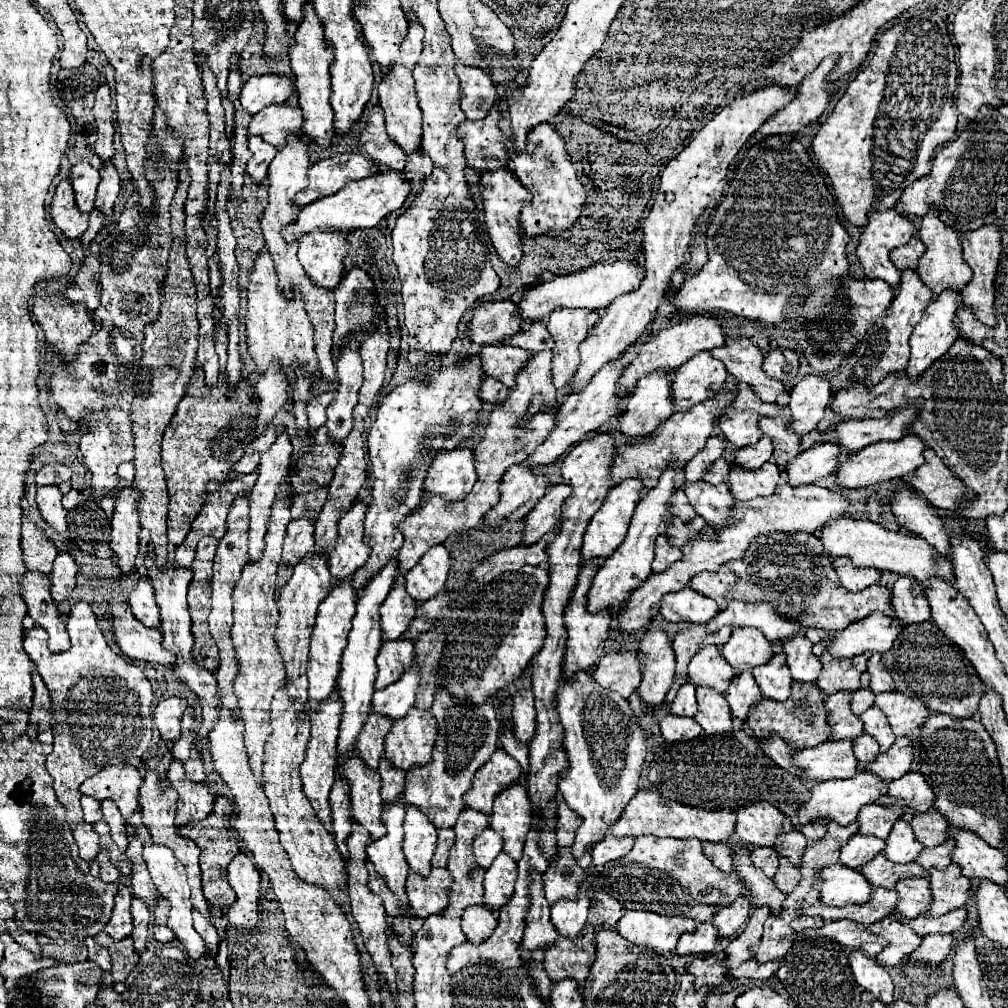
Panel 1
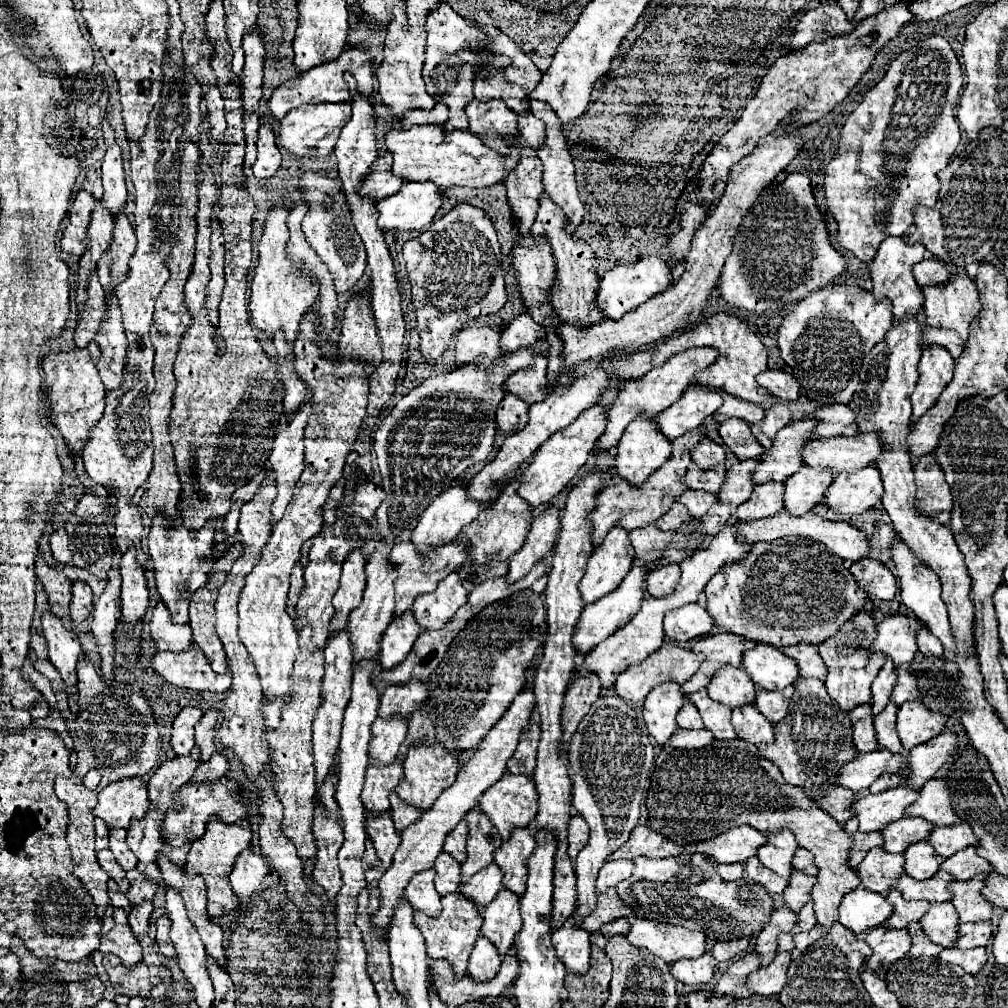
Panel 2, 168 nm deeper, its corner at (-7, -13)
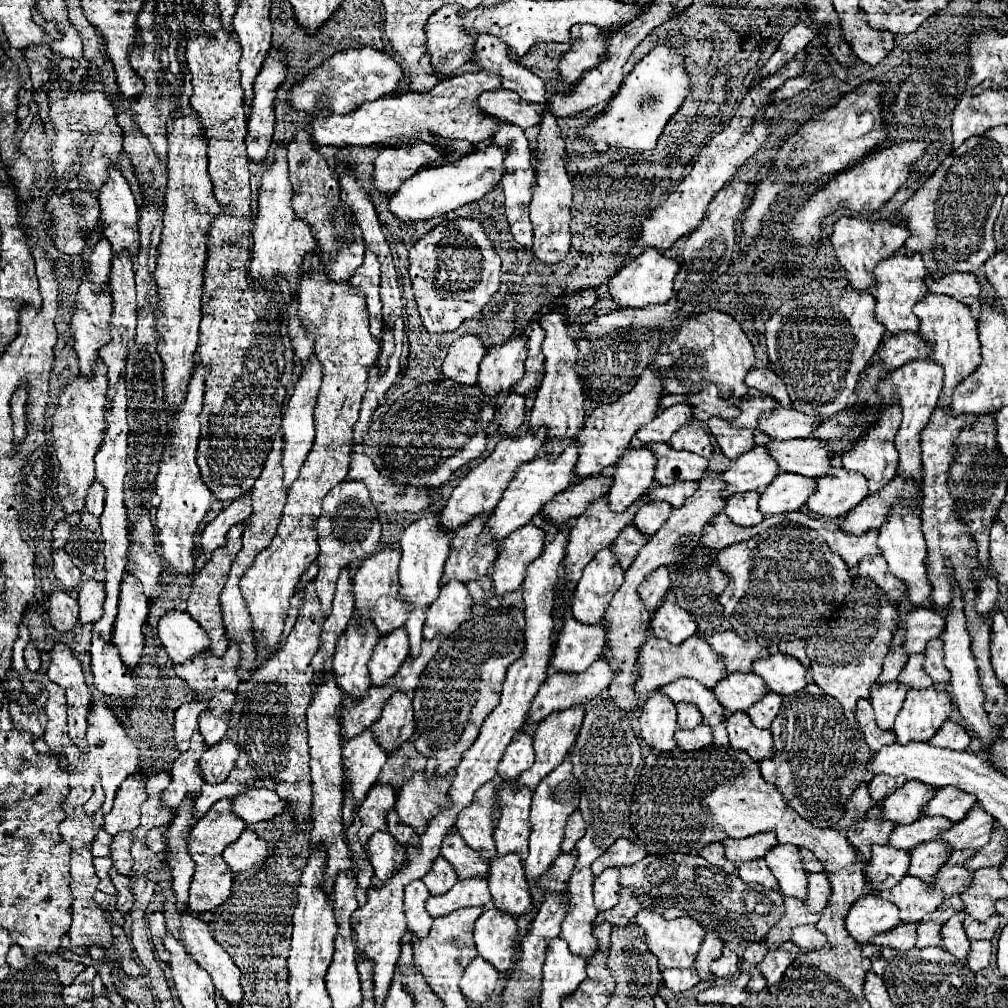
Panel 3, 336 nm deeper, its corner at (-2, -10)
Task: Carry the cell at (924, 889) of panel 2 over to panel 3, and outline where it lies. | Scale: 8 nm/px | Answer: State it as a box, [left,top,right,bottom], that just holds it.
[931,849,975,899]

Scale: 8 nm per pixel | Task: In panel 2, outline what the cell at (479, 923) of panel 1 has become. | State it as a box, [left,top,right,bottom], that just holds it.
[468,936,502,982]

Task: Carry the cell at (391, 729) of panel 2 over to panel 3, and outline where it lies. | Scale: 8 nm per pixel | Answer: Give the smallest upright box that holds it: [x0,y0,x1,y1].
[343,729,387,805]

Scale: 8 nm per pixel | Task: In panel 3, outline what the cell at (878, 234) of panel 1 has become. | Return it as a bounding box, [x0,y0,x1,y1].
[873,253,929,335]

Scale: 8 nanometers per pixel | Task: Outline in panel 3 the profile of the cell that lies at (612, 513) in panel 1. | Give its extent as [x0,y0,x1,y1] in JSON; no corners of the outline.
[571,547,625,623]

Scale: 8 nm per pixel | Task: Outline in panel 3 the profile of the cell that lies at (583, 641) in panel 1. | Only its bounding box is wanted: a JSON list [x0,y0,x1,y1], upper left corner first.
[517,705,585,789]

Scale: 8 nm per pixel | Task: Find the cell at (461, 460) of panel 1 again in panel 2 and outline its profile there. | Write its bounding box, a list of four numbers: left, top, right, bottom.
[412,486,484,554]

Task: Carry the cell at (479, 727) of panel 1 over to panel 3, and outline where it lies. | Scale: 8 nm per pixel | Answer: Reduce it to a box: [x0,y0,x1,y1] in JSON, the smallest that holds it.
[441,831,489,879]

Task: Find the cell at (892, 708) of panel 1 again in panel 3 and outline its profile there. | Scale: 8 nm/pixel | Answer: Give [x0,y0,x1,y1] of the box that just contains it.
[895,689,953,745]

